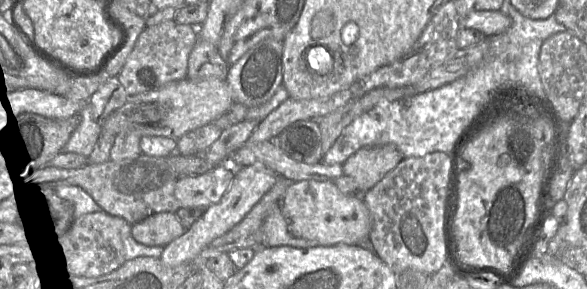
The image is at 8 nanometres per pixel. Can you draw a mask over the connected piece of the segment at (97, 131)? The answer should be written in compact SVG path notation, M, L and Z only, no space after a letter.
M90 103L79 114L82 122L72 134L63 152L76 153L89 158L101 134L101 123L94 117Z

